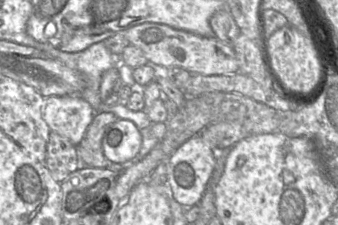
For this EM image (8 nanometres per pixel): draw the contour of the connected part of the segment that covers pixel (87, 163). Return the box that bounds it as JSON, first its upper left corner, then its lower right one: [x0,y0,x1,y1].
[76,113,119,169]

